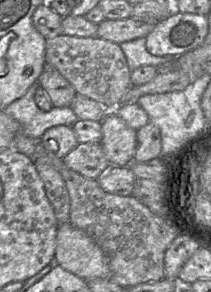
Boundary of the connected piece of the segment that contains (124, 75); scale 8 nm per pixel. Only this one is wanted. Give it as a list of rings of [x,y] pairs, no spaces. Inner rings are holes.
[[[61,34],[46,39],[45,61],[73,86],[77,94],[98,102],[107,110],[113,110],[121,104],[132,86],[131,71],[120,46],[98,37],[74,37]]]

